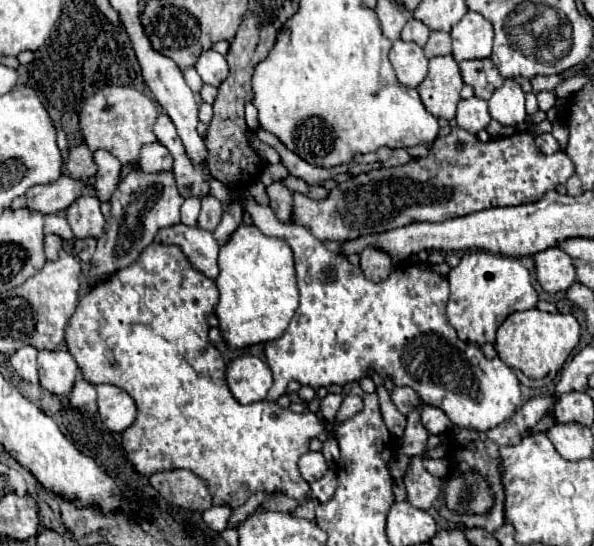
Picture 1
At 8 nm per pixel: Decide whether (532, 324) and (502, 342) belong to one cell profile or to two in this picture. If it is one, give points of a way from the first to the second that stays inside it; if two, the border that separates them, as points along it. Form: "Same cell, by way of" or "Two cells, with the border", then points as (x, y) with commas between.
Same cell, by way of (517, 334), (512, 344)

